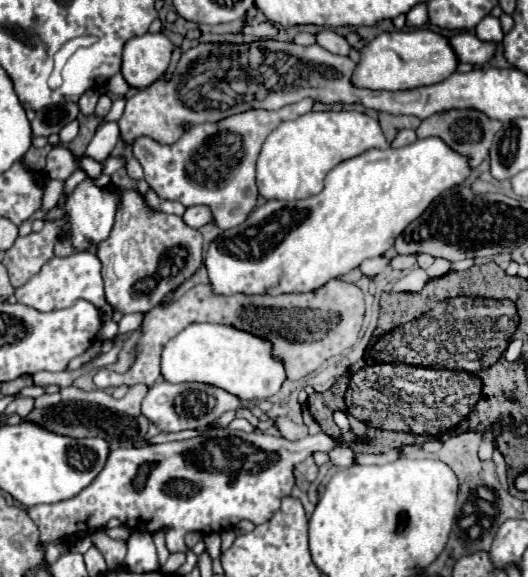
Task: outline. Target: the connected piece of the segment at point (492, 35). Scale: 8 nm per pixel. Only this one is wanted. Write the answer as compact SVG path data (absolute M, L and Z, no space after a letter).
M485 16L477 26L475 26L475 36L483 42L495 42L499 44L503 40L503 30L501 30L501 22L499 18L493 16Z

